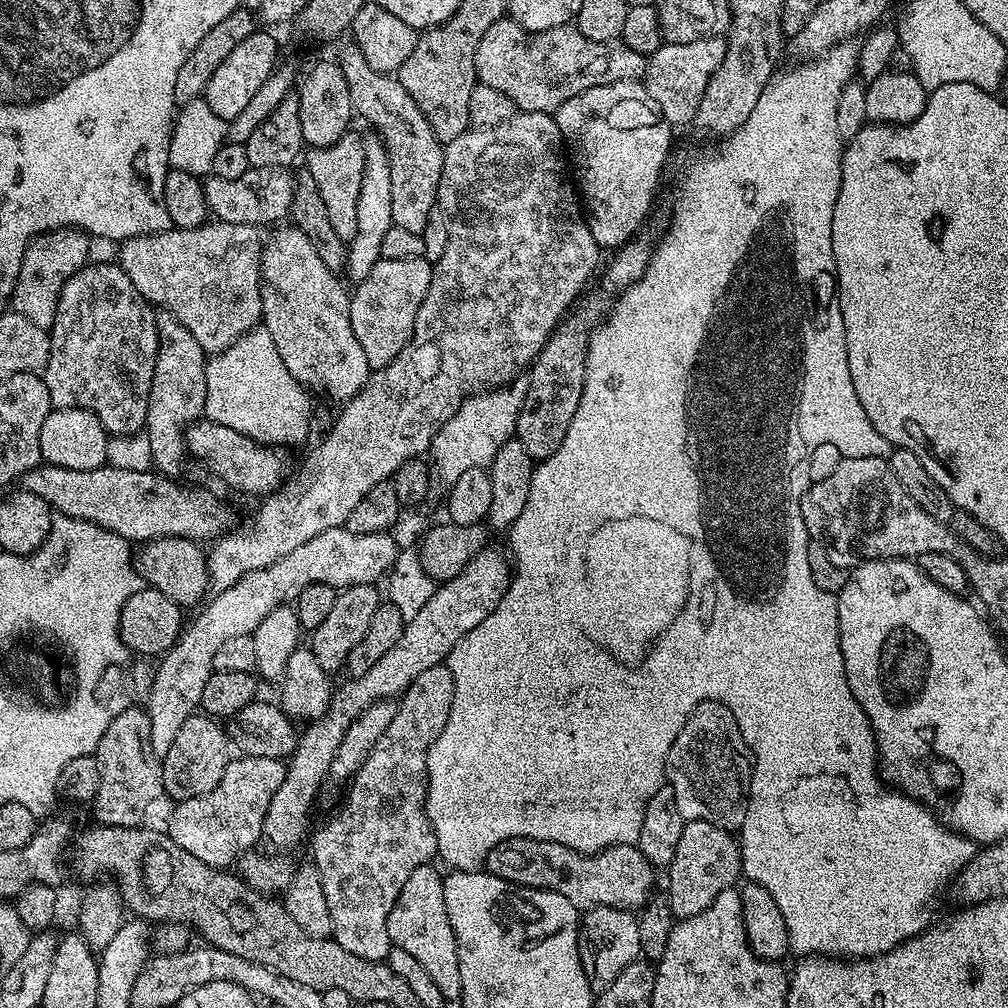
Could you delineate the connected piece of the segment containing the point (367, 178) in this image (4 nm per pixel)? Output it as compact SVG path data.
M365 135L364 141L364 174L362 176L362 190L358 192L358 230L356 237L347 241L348 266L346 276L349 281L359 282L374 270L380 261L382 237L393 224L390 214L390 158L384 149L384 142L379 135Z

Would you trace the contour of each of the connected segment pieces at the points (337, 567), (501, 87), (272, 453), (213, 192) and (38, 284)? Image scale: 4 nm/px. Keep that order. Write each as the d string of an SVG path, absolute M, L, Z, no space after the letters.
M347 526L326 530L326 534L318 534L318 538L310 538L310 542L296 547L291 554L286 554L286 558L278 558L278 562L274 562L262 570L254 570L243 576L238 582L234 582L234 586L213 595L199 609L200 614L193 620L191 617L190 623L181 633L175 646L159 657L160 665L157 666L156 673L152 676L152 689L148 692L148 704L146 703L146 711L150 718L150 744L154 746L154 754L161 758L164 757L170 750L170 746L174 746L174 738L178 735L178 730L182 730L186 718L197 715L202 690L206 687L206 682L210 682L214 671L214 657L229 638L251 636L262 622L262 618L266 618L266 614L270 614L275 608L283 608L289 602L295 601L296 597L300 596L311 584L329 584L330 587L339 590L355 584L376 584L383 581L396 560L397 551L396 540L388 532L354 534Z
M505 18L494 22L478 42L476 79L506 94L522 112L555 113L570 98L599 84L623 80L643 81L648 57L630 50L620 40L590 42L575 26L527 32L518 22Z
M195 420L184 432L186 452L189 457L201 460L218 479L229 484L236 492L263 498L281 487L289 479L288 460L279 447L259 444L230 426L222 426L218 420Z
M249 168L242 178L218 178L212 176L204 180L204 193L208 211L213 217L231 224L279 225L280 219L292 210L296 181L291 171L282 168Z
M58 228L54 232L37 234L26 246L26 254L22 254L22 266L12 291L11 307L22 314L22 318L30 318L34 326L51 329L58 310L60 291L75 272L89 263L91 243L93 241L88 233L78 228Z

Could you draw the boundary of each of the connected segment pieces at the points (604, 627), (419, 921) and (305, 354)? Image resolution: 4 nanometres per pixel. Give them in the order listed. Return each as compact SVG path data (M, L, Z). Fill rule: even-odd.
M845 42L845 43L843 43L843 44L835 44L835 46L834 46L834 47L833 47L833 48L832 48L832 49L831 49L831 50L830 50L830 51L828 51L828 53L827 53L827 54L825 54L825 56L818 56L818 57L815 57L815 59L813 59L813 60L812 60L812 61L811 61L811 62L800 62L800 63L797 63L797 64L796 64L796 65L795 65L795 66L796 66L796 67L797 67L797 68L792 68L792 69L790 69L790 70L789 70L789 72L780 72L780 71L777 71L777 72L776 72L776 73L775 73L775 75L773 75L773 78L772 78L772 81L770 81L770 83L769 83L769 84L768 84L768 85L767 85L767 86L766 86L766 90L762 90L762 98L758 98L758 102L757 102L757 103L756 103L756 105L754 105L754 110L750 110L750 118L746 118L746 122L745 122L745 123L744 123L744 124L743 124L743 125L742 125L742 126L738 126L738 130L737 130L737 131L736 131L736 132L733 132L733 133L732 133L732 135L731 135L731 136L729 136L729 137L727 137L727 139L725 139L725 140L724 140L724 141L723 141L723 143L721 143L721 144L724 144L724 145L722 145L722 146L721 146L721 148L720 148L720 152L716 152L716 153L714 153L714 154L713 154L713 156L688 156L688 157L686 157L686 158L685 158L685 160L684 160L684 161L682 161L682 162L681 162L681 164L680 164L680 181L678 181L678 182L677 182L677 184L676 184L676 188L677 188L677 192L676 192L676 201L674 201L674 202L673 202L673 204L672 204L672 221L670 221L670 222L669 222L669 224L668 224L668 233L666 233L666 234L665 234L665 236L664 236L664 237L662 237L662 238L661 238L661 240L660 240L660 244L659 244L659 240L658 240L658 243L657 243L657 244L656 244L656 245L655 245L655 248L654 248L654 251L653 251L653 253L652 253L652 260L651 260L651 261L650 261L650 262L649 262L649 263L648 263L648 269L646 269L646 270L645 270L645 272L644 272L644 273L643 273L643 274L642 274L642 278L641 278L641 279L640 279L640 281L639 281L639 282L638 282L638 283L636 283L636 284L632 284L632 285L630 285L630 286L629 286L629 287L628 287L628 288L625 288L625 289L624 289L624 291L623 291L623 292L621 292L621 293L619 293L619 296L618 296L618 299L617 299L617 300L620 300L620 301L618 301L618 302L617 302L617 304L616 304L616 301L615 301L615 303L613 303L613 304L612 304L612 305L611 305L611 308L610 308L610 311L609 311L609 313L608 313L608 315L607 315L607 317L606 317L606 319L605 319L605 321L604 321L604 323L603 323L603 324L601 324L601 325L600 325L600 327L599 327L599 328L597 328L597 329L596 329L596 331L595 331L595 332L593 332L593 333L592 333L592 335L591 335L591 336L589 336L589 338L588 338L588 357L587 357L587 358L586 358L586 382L585 382L585 383L584 383L584 389L583 389L583 390L582 390L582 402L578 402L578 411L576 411L576 412L575 412L575 414L574 414L574 422L570 422L570 430L566 430L566 438L562 438L562 446L558 446L558 450L557 450L557 451L556 451L556 452L555 452L555 453L554 453L554 454L550 454L550 458L546 458L546 459L545 459L545 460L541 460L541 461L539 461L539 463L537 463L537 464L536 464L536 465L535 465L535 467L533 467L533 470L532 470L532 481L531 481L531 482L530 482L530 498L526 498L526 510L522 510L522 514L518 514L518 522L514 522L514 523L513 523L513 524L512 524L512 527L511 527L511 528L509 528L509 529L508 529L508 531L507 531L507 533L506 533L506 539L508 539L508 544L509 544L509 546L510 546L510 547L512 547L512 552L511 552L511 551L510 551L510 556L511 556L511 559L512 559L512 560L513 560L513 561L514 561L514 575L513 575L513 577L512 577L512 579L511 579L511 581L510 581L510 583L509 583L509 585L508 585L508 589L507 589L507 590L506 590L506 594L505 594L505 595L504 595L504 596L503 596L503 597L502 597L502 598L501 598L501 599L500 599L500 601L499 601L499 602L498 602L498 606L497 606L497 607L496 607L496 608L495 608L495 610L493 610L493 611L492 611L492 612L491 612L491 614L489 614L489 616L487 616L487 617L486 617L486 618L482 618L482 622L478 622L478 626L474 626L474 630L470 630L470 634L466 634L466 638L462 638L462 642L458 642L458 646L454 646L454 650L450 650L450 654L449 654L449 655L448 655L448 658L447 658L447 661L446 661L446 663L447 663L447 665L448 665L448 669L449 669L449 670L450 670L450 674L451 674L451 675L452 675L452 677L453 677L453 678L454 678L454 702L453 702L453 703L452 703L452 705L451 705L451 706L450 706L450 718L446 718L446 726L442 726L442 734L438 734L438 738L437 738L437 739L436 739L436 740L435 740L435 741L434 741L434 743L433 743L433 744L432 744L432 745L431 745L431 746L430 746L430 750L429 750L429 751L428 751L428 797L427 797L427 798L426 798L426 810L427 810L427 811L428 811L428 817L429 817L429 818L430 818L430 822L431 822L431 823L432 823L432 829L433 829L433 830L434 830L434 834L435 834L435 835L436 835L436 850L437 850L437 853L438 853L438 856L439 856L439 859L441 859L441 858L442 858L442 859L444 859L444 860L445 860L445 862L446 862L446 863L448 863L448 864L449 864L449 865L448 865L448 866L447 866L447 867L448 867L448 868L449 868L449 869L452 869L452 870L455 870L455 871L458 871L458 872L475 872L475 871L477 871L477 870L480 870L480 869L483 869L483 868L484 868L484 867L485 867L485 864L486 864L486 861L487 861L487 858L488 858L488 855L489 855L489 854L490 854L490 850L494 850L494 846L498 846L498 845L499 845L499 844L501 844L501 843L502 843L502 842L506 842L506 841L507 841L507 840L509 840L509 839L510 839L510 838L534 838L534 839L535 839L535 840L545 840L545 841L546 841L546 842L558 842L558 843L559 843L559 844L565 844L565 845L566 845L566 846L570 846L570 847L571 847L571 848L573 848L573 849L574 849L574 850L578 850L578 851L579 851L579 852L586 852L586 853L589 853L589 852L601 852L601 850L603 850L603 849L604 849L604 848L609 848L609 847L610 847L610 846L618 846L618 845L619 845L619 844L636 844L636 843L637 843L637 841L639 841L639 838L640 838L640 835L641 835L641 834L642 834L642 818L643 818L643 817L644 817L644 811L645 811L645 810L646 810L646 802L647 802L647 801L648 801L648 800L649 800L649 799L650 799L650 798L654 798L654 794L655 794L655 793L656 793L656 791L657 791L657 790L659 790L659 788L662 788L662 787L665 787L665 784L666 784L666 773L667 773L667 770L668 770L668 755L669 755L669 754L670 754L670 746L674 746L674 738L678 738L678 734L679 734L679 733L680 733L680 731L681 731L681 730L682 730L682 726L686 726L686 718L687 718L687 717L688 717L688 716L689 716L689 715L690 715L690 713L691 713L691 712L692 712L692 711L693 711L693 710L694 710L694 706L698 706L698 705L699 705L699 704L701 704L701 703L702 703L702 702L706 702L706 701L707 701L707 700L713 700L713 701L714 701L714 702L718 702L718 703L719 703L719 704L721 704L721 705L722 705L722 706L726 706L726 707L727 707L727 708L729 708L729 710L731 710L731 712L732 712L732 713L733 713L733 714L734 714L734 718L735 718L735 719L736 719L736 721L737 721L737 722L738 722L738 726L739 726L739 727L740 727L740 729L741 729L741 730L742 730L742 738L743 738L743 739L744 739L744 741L745 741L745 742L746 742L746 746L747 746L747 747L748 747L748 749L750 749L750 751L751 751L751 752L752 752L752 755L753 755L753 757L754 757L754 767L753 767L753 769L752 769L752 781L751 781L751 782L750 782L750 790L749 790L749 791L748 791L748 803L747 803L747 806L748 806L748 809L747 809L747 810L746 810L746 818L745 818L745 819L744 819L744 824L743 824L743 825L742 825L742 826L741 826L741 828L739 828L739 829L738 829L738 839L739 839L739 841L740 841L740 866L741 866L741 869L742 869L742 876L743 876L743 879L744 879L744 880L745 880L745 881L748 881L748 882L751 882L751 883L754 883L754 884L757 884L757 885L758 885L758 886L762 886L762 887L763 887L763 888L765 888L765 889L766 889L766 890L770 890L770 896L771 896L771 897L772 897L772 898L774 898L774 902L775 902L775 903L776 903L776 905L777 905L777 906L778 906L778 910L782 910L782 918L783 918L783 919L784 919L784 921L785 921L785 922L786 922L786 926L787 926L787 927L788 927L788 947L789 947L789 949L791 949L791 951L792 951L792 952L793 952L793 953L795 953L795 952L797 952L797 954L798 954L798 955L797 955L797 957L800 957L800 958L811 958L811 957L813 957L813 956L815 956L815 955L818 955L818 956L827 956L827 957L829 957L829 958L867 958L867 957L870 957L870 956L881 956L881 954L882 954L882 953L883 953L883 952L889 952L889 951L890 951L890 950L894 950L894 949L895 949L895 948L896 948L896 947L897 947L897 946L899 946L899 945L900 945L900 943L902 943L902 941L903 941L903 940L909 940L909 939L910 939L910 938L914 938L914 937L915 937L915 936L917 936L917 934L919 934L919 932L922 932L922 931L924 931L924 929L925 929L925 928L927 928L927 927L929 927L929 924L930 924L930 921L931 921L931 920L932 920L932 919L933 919L933 916L932 916L932 903L934 903L934 902L935 902L935 900L936 900L936 895L938 895L938 894L939 894L939 892L940 892L940 891L942 891L942 890L943 890L943 888L944 888L944 887L946 887L946 886L947 886L947 884L948 884L948 887L949 887L949 885L951 885L951 884L952 884L952 883L953 883L953 881L955 881L955 879L956 879L956 876L957 876L957 875L958 875L958 874L959 874L959 872L960 872L960 871L961 871L961 870L963 870L963 868L964 868L964 867L966 867L966 866L967 866L967 864L969 864L969 863L970 863L970 861L972 861L972 857L973 857L973 856L975 856L975 855L976 855L976 853L977 853L977 851L978 851L978 848L977 848L977 845L976 845L976 844L975 844L975 843L973 843L973 841L971 841L971 840L968 840L968 839L967 839L967 838L966 838L966 837L964 837L964 836L962 836L962 835L960 835L960 833L959 833L959 832L953 832L953 831L951 831L951 830L949 830L949 829L947 829L947 828L945 828L945 827L944 827L944 825L943 825L943 824L941 824L941 823L940 823L940 821L939 821L939 819L938 819L938 817L937 817L937 815L936 815L936 813L935 813L935 811L933 811L933 809L931 809L931 808L929 808L929 807L927 807L927 806L925 806L925 805L924 805L924 804L923 804L923 803L921 803L921 801L919 801L919 800L912 800L912 799L911 799L911 798L910 798L910 797L909 797L909 796L905 796L905 795L904 795L904 793L903 793L903 792L901 792L901 791L899 791L899 790L897 790L897 789L895 789L895 788L893 788L893 787L891 787L891 786L889 786L889 785L887 785L887 784L885 784L885 783L884 783L884 781L883 781L883 779L882 779L882 777L881 777L881 774L880 774L880 769L879 769L879 767L878 767L878 753L877 753L877 751L876 751L876 739L875 739L875 738L874 738L874 734L873 734L873 733L872 733L872 727L871 727L871 726L870 726L870 722L869 722L869 721L868 721L868 716L867 716L867 714L866 714L866 713L864 713L864 711L863 711L863 710L862 710L862 706L861 706L861 705L860 705L860 703L859 703L859 702L858 702L858 698L854 698L854 694L853 694L853 693L852 693L852 691L851 691L851 690L850 690L850 682L849 682L849 681L848 681L848 679L847 679L847 678L846 678L846 666L845 666L845 665L844 665L844 659L843 659L843 658L842 658L842 646L841 646L841 645L840 645L840 631L839 631L839 630L838 630L838 606L837 606L837 605L836 605L836 596L835 596L835 595L833 595L833 593L830 593L830 592L827 592L827 591L826 591L826 590L822 590L822 589L821 589L821 588L819 588L819 587L818 587L818 586L817 586L817 585L816 585L816 583L815 583L815 582L814 582L814 578L813 578L813 577L812 577L812 575L811 575L811 574L810 574L810 558L809 558L809 557L808 557L808 545L809 545L809 543L810 543L810 537L809 537L809 535L808 535L808 531L807 531L807 530L806 530L806 522L802 522L802 498L803 498L803 497L804 497L804 495L805 495L805 494L806 494L806 490L807 490L807 489L808 489L808 486L809 486L809 483L810 483L810 480L809 480L809 477L808 477L808 476L807 476L807 475L804 475L804 476L805 476L805 477L804 477L804 476L800 476L800 472L799 472L799 468L800 468L800 467L802 467L802 466L803 466L803 464L804 464L804 467L805 467L805 465L807 465L807 464L808 464L808 463L809 463L809 461L811 461L811 459L812 459L812 451L814 451L814 449L815 449L815 448L820 448L820 447L821 447L821 446L823 446L823 444L833 444L833 445L834 445L834 446L838 446L838 450L839 450L839 451L840 451L840 452L841 452L841 453L842 453L842 454L843 454L843 455L844 455L844 456L849 456L849 457L850 457L850 458L882 458L882 459L883 459L883 460L887 460L887 459L888 459L888 457L889 457L889 456L891 456L891 455L892 455L892 453L893 453L893 451L894 451L894 449L893 449L893 447L892 447L892 444L891 444L891 443L890 443L890 441L888 441L888 440L887 440L887 439L886 439L886 438L882 438L882 434L878 434L878 430L874 430L874 426L873 426L873 425L872 425L872 423L871 423L871 422L870 422L870 418L866 418L866 410L862 410L862 402L858 402L858 393L856 393L856 392L855 392L855 391L854 391L854 382L853 382L853 381L852 381L852 379L851 379L851 378L850 378L850 362L849 362L849 361L848 361L848 355L847 355L847 354L846 354L846 326L845 326L845 325L844 325L844 319L843 319L843 318L842 318L842 314L841 314L841 313L840 313L840 301L839 301L839 299L838 299L838 289L837 289L837 286L836 286L836 263L835 263L835 262L834 262L834 246L833 246L833 245L832 245L832 223L833 223L833 222L834 222L834 206L835 206L835 205L836 205L836 203L837 203L837 202L838 202L838 190L839 190L839 189L840 189L840 183L841 183L841 182L842 182L842 170L841 170L841 169L840 169L840 157L841 157L841 155L842 155L842 141L841 141L841 139L840 139L840 135L839 135L839 134L838 134L838 94L842 94L842 90L843 90L843 89L844 89L844 88L845 88L845 86L846 86L846 85L848 85L848 84L850 84L850 83L853 83L853 80L854 80L854 77L855 77L855 76L856 76L856 75L857 75L857 71L856 71L856 54L857 54L857 51L858 51L858 48L857 48L857 45L856 45L856 44L855 44L855 43L852 43L852 42Z
M431 863L418 866L418 870L406 878L406 886L402 886L402 894L398 894L398 902L394 902L394 910L390 910L388 915L388 933L395 947L407 950L426 969L438 990L442 990L445 1001L456 1002L462 994L458 946L446 914L444 876L432 867Z
M281 227L281 232L273 238L272 244L265 243L260 254L260 289L264 307L262 326L270 338L274 338L278 354L299 384L313 393L325 392L332 400L347 402L354 398L354 394L358 394L358 390L362 390L370 375L366 354L358 338L354 338L350 324L349 289L344 289L345 281L332 272L326 262L322 262L318 250L314 250L314 242L310 242L300 228L287 227Z

